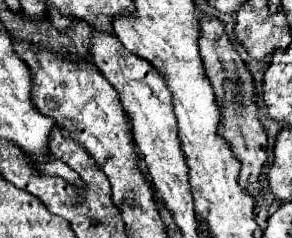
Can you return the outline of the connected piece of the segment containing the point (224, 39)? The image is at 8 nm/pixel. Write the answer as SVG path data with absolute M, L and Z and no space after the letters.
M204 16L200 20L202 26L202 36L200 36L200 54L204 60L204 68L206 68L206 76L214 86L214 94L216 94L216 102L222 114L220 126L218 126L218 134L222 138L228 140L234 156L238 156L238 160L242 162L242 170L240 170L240 184L246 192L250 192L250 196L260 198L262 190L260 190L260 172L266 164L268 158L268 140L266 140L266 132L262 128L262 122L258 120L258 108L256 108L256 90L254 90L254 82L252 76L248 72L248 68L244 66L244 62L240 60L238 52L234 50L234 44L230 42L228 34L224 32L224 26L220 20L216 18L208 18Z

